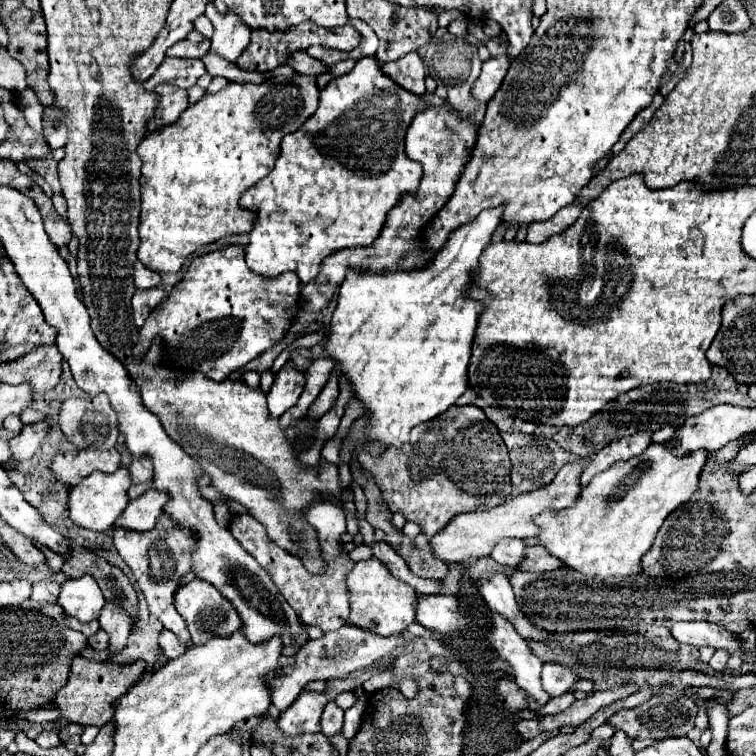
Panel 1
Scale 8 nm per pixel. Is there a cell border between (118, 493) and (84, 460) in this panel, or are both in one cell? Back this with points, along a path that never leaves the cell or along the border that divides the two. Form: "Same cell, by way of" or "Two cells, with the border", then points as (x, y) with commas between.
Two cells, with the border (69, 488), (75, 487), (82, 479), (91, 475), (94, 471), (113, 473), (121, 466)

